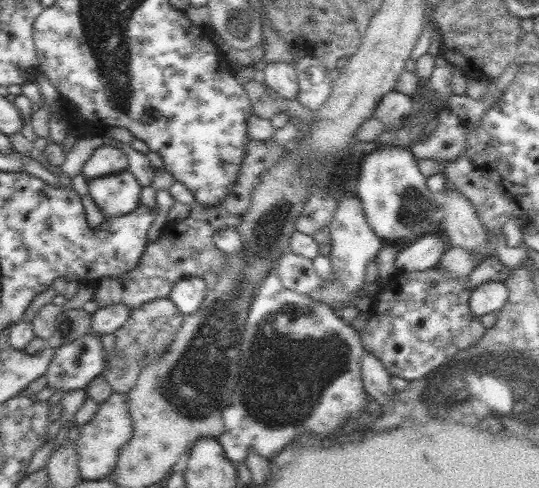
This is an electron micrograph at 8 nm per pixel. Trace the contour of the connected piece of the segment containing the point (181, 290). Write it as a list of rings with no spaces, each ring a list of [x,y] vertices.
[[[188,275],[172,287],[169,300],[174,302],[183,315],[190,315],[200,309],[206,292],[206,282],[202,277]]]

